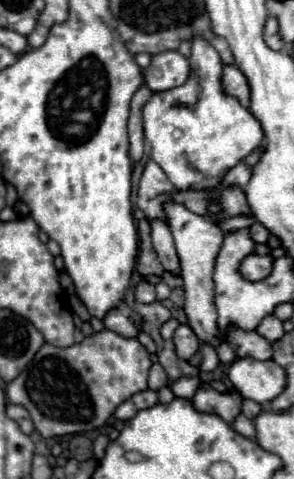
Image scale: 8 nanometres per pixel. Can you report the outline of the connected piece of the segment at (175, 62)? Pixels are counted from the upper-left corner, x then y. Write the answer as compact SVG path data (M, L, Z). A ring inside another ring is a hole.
M166 50L152 56L150 66L144 70L146 86L152 92L182 86L190 74L190 60L178 50Z

